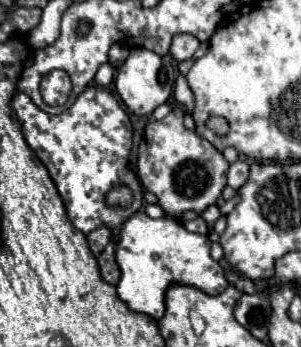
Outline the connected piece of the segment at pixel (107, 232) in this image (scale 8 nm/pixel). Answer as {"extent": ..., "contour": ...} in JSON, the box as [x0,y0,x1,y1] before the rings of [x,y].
{"extent":[87,226,113,256],"contour":[[[99,226],[97,230],[93,230],[93,232],[87,236],[87,242],[89,242],[89,246],[91,246],[93,254],[95,254],[95,256],[99,256],[99,254],[101,254],[101,250],[109,244],[109,240],[111,240],[111,238],[113,238],[111,228],[109,228],[109,226]]]}

